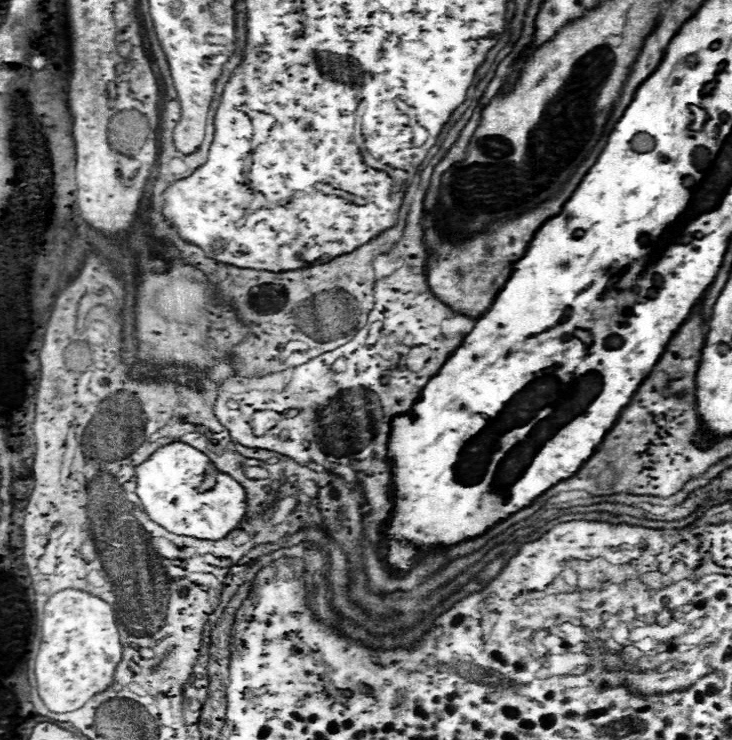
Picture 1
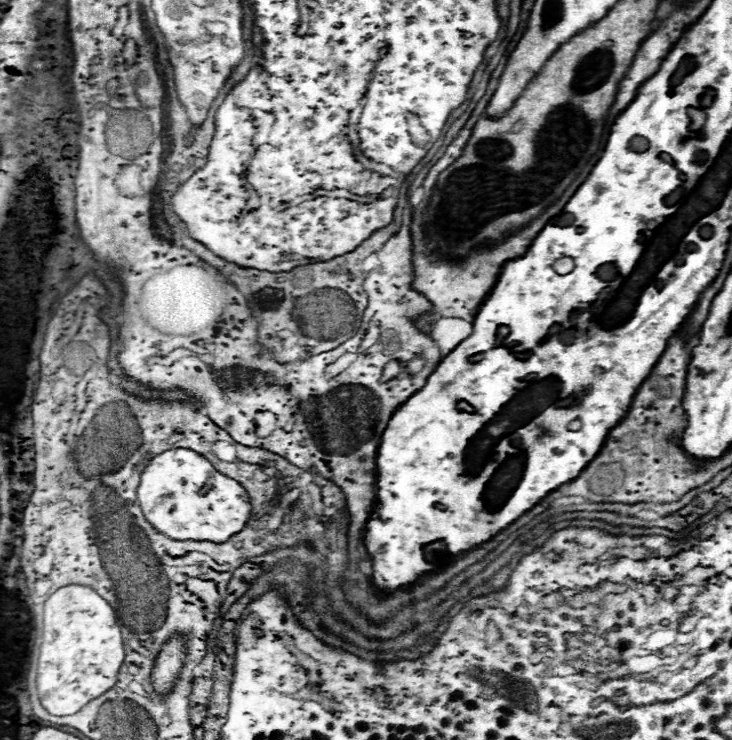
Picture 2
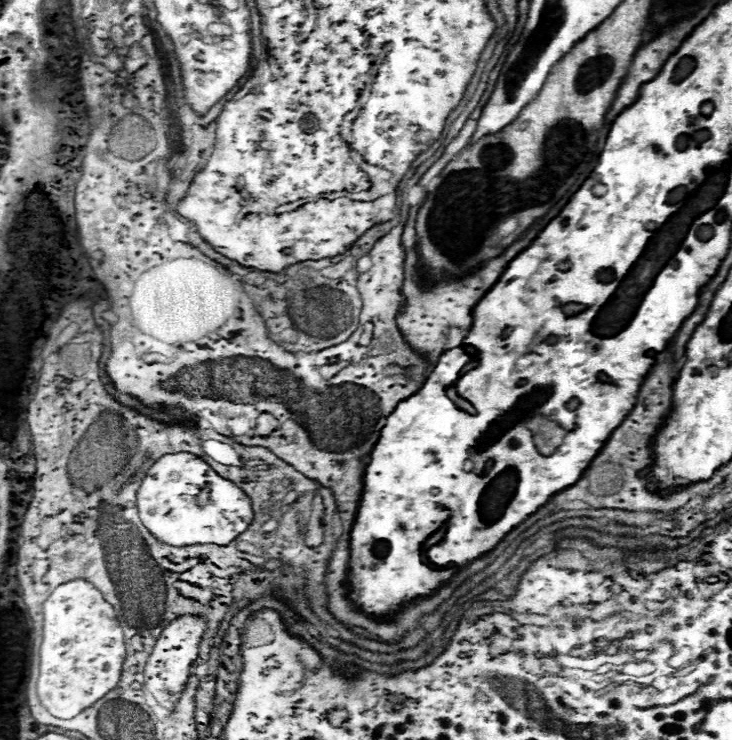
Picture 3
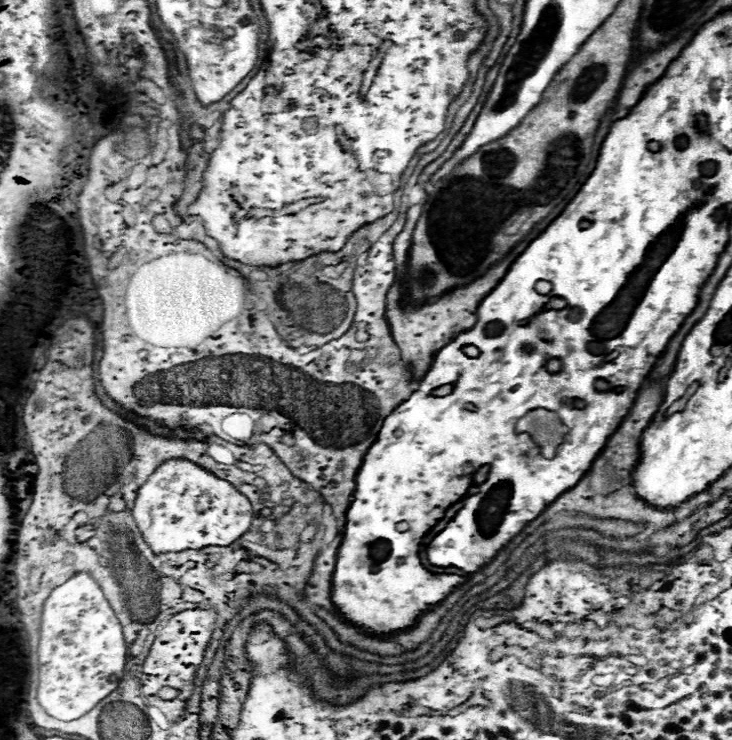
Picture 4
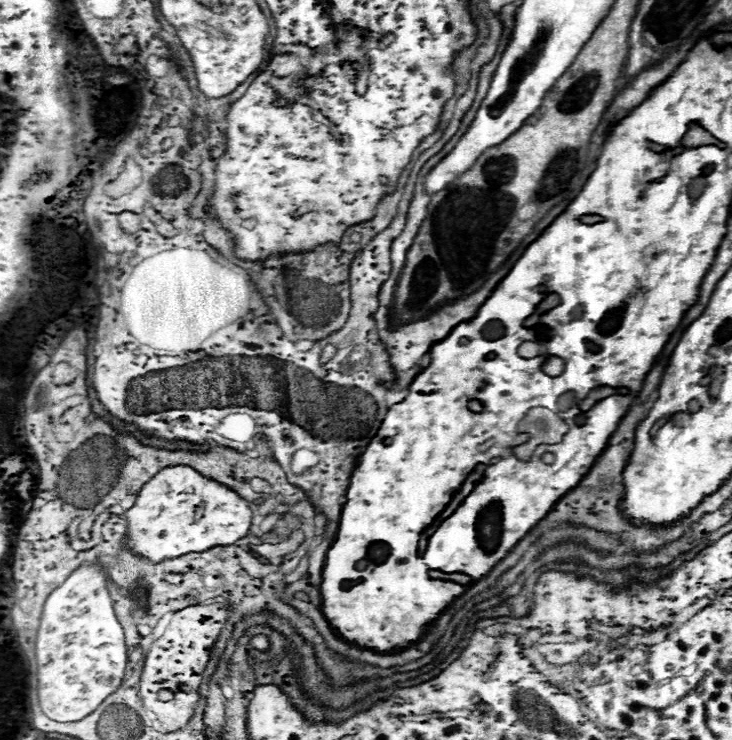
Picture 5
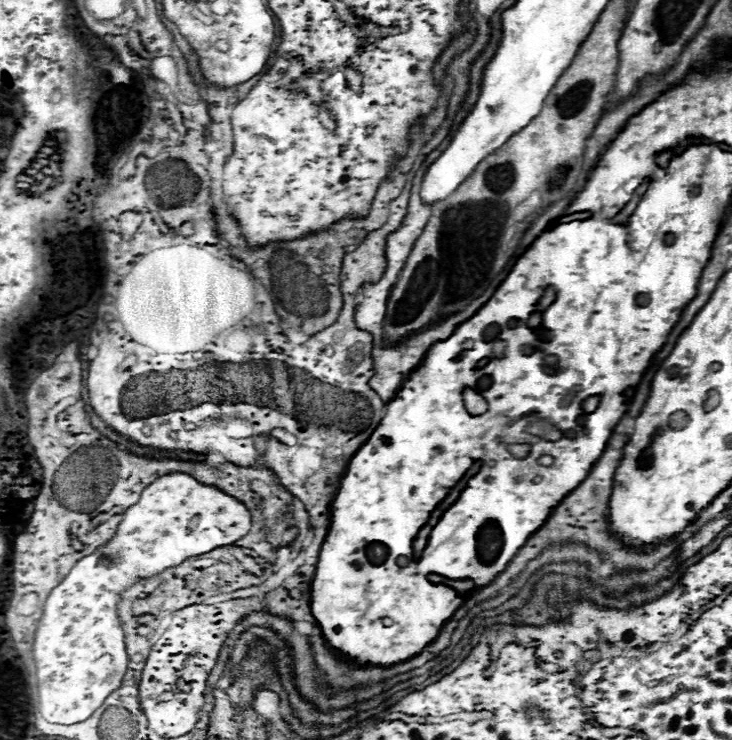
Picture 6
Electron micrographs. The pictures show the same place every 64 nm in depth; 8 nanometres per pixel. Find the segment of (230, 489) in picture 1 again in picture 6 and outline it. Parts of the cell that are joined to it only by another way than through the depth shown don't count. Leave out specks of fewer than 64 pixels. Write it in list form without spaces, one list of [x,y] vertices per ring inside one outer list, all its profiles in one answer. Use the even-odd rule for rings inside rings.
[[[184,472],[164,474],[156,478],[150,486],[146,486],[140,494],[140,500],[124,512],[124,520],[120,522],[112,542],[108,546],[102,546],[92,556],[82,558],[62,580],[62,584],[50,592],[44,604],[44,614],[40,618],[34,638],[40,714],[48,722],[56,724],[82,722],[94,710],[98,710],[114,690],[122,686],[128,668],[124,630],[116,614],[116,604],[122,590],[126,590],[138,576],[152,578],[164,568],[176,566],[190,556],[206,554],[218,546],[234,544],[236,540],[240,540],[250,532],[250,524],[252,524],[250,510],[240,500],[218,490],[216,486],[198,482],[190,474]]]

